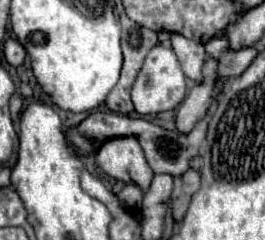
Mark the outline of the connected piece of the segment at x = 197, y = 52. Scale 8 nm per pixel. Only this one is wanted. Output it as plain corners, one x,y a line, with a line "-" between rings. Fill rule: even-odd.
172,33
170,41
172,41
172,49
174,49
186,77
200,83
202,81
202,65
206,59
204,45
196,43
192,39
186,39
184,35
178,35
178,33

